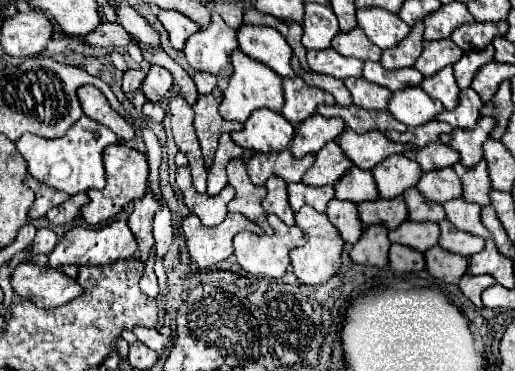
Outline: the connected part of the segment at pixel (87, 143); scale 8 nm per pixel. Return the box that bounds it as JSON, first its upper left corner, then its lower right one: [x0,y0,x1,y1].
[16,117,118,195]

